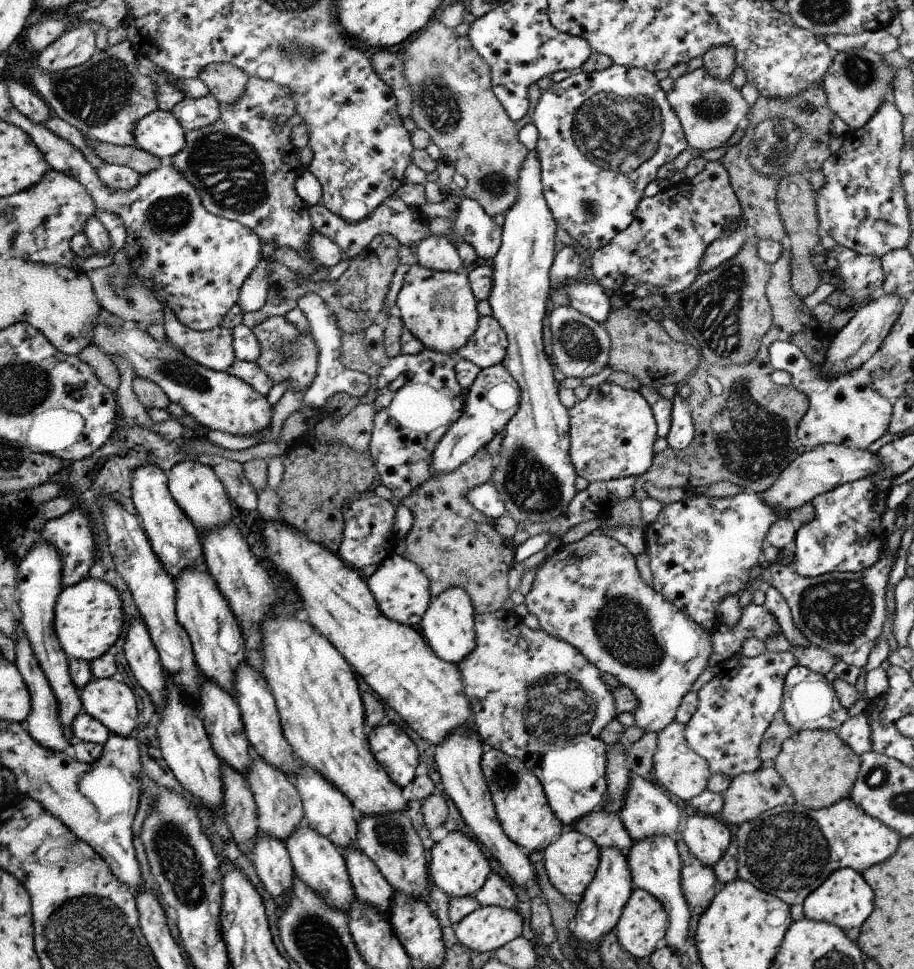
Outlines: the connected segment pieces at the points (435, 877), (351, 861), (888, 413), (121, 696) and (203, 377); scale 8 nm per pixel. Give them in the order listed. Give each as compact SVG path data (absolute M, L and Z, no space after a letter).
M450 831L444 839L434 843L430 852L431 858L428 862L430 878L441 891L449 894L450 898L474 895L484 886L492 872L483 847L461 831Z
M355 844L344 849L343 854L350 870L351 883L355 887L357 900L375 906L377 911L388 915L395 890L382 876L375 861Z
M789 340L773 342L769 348L769 359L776 371L788 371L791 374L791 384L808 397L808 410L797 426L798 444L804 446L806 450L812 450L826 443L844 445L853 449L868 449L872 442L876 442L888 432L893 413L893 401L884 398L875 390L868 370L860 368L851 373L824 377L819 370L820 364L815 365L810 362L802 350Z
M113 677L94 679L80 690L84 712L96 717L112 734L130 736L138 732L139 706L134 692Z
M103 313L97 319L92 336L92 345L98 346L110 357L118 355L126 359L133 366L136 377L147 378L158 384L172 403L180 404L190 416L209 430L246 436L262 434L270 427L274 408L267 397L235 375L198 364L176 349L167 337L165 342L157 342L139 324L130 323L118 330L111 329L107 326Z

